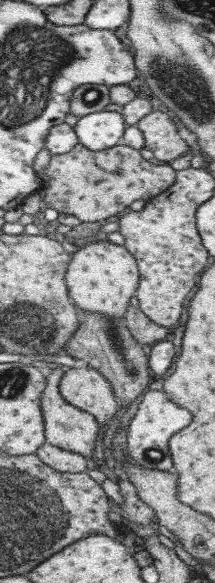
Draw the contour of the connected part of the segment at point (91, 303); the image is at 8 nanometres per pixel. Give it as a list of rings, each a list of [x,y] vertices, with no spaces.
[[[105,239],[87,243],[72,256],[73,260],[66,274],[66,284],[74,304],[79,309],[125,320],[129,302],[133,296],[137,296],[142,280],[134,253],[129,252],[124,245],[117,246]]]

